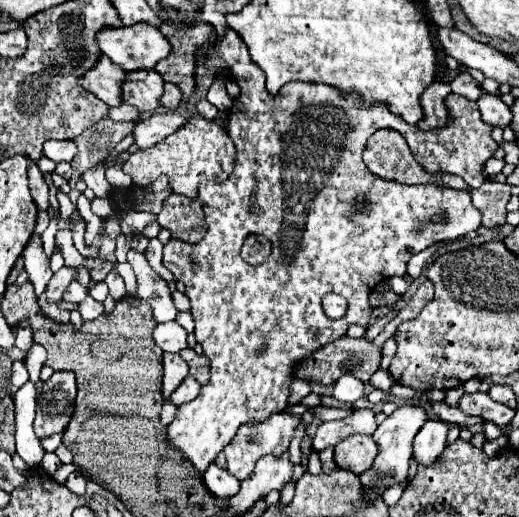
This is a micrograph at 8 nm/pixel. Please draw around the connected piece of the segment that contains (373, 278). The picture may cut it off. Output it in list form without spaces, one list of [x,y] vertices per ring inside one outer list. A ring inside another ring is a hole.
[[[226,29],[222,39],[209,42],[204,57],[210,75],[224,71],[240,87],[240,95],[234,99],[228,113],[228,135],[238,149],[236,167],[228,181],[220,185],[202,183],[198,189],[198,201],[206,211],[208,225],[204,239],[196,245],[184,245],[182,241],[170,239],[164,245],[164,267],[186,285],[192,317],[196,321],[194,333],[204,355],[210,359],[208,385],[200,389],[200,395],[194,401],[178,407],[176,419],[168,425],[166,433],[168,447],[178,449],[182,459],[190,461],[200,477],[242,425],[266,421],[272,413],[286,409],[288,389],[294,381],[292,373],[298,359],[340,339],[350,325],[368,325],[372,315],[368,297],[378,283],[392,275],[404,275],[408,259],[426,247],[480,229],[480,211],[472,205],[470,191],[486,181],[482,167],[498,149],[492,141],[492,127],[480,119],[476,101],[468,101],[460,95],[448,95],[446,99],[446,105],[454,115],[450,127],[420,131],[416,125],[408,125],[398,115],[390,113],[386,105],[366,109],[358,99],[358,109],[338,109],[320,103],[316,101],[318,85],[312,83],[290,81],[278,95],[270,95],[264,87],[264,73],[252,63],[248,49],[232,29]],[[378,129],[398,129],[424,171],[454,173],[468,183],[468,189],[458,191],[448,185],[398,185],[374,177],[364,167],[362,151],[368,137]],[[434,215],[444,215],[440,225],[432,223]],[[248,235],[266,235],[272,243],[270,257],[256,267],[240,257],[240,247]],[[326,293],[338,293],[348,299],[344,317],[326,317],[322,309],[322,297]],[[260,345],[268,347],[258,355],[256,349]]]

